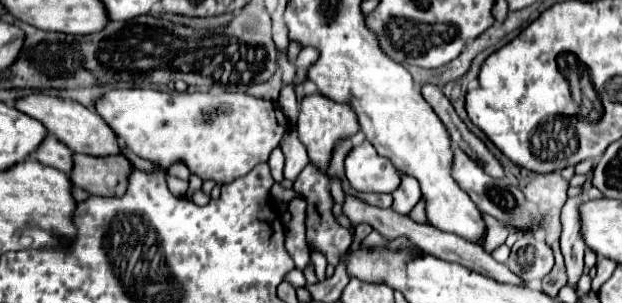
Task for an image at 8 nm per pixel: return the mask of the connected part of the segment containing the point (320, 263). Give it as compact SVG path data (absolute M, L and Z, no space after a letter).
M311 253L311 259L315 263L315 273L317 273L317 281L325 281L325 267L327 267L327 261L321 253Z

